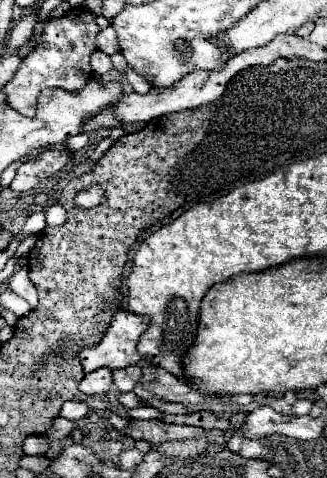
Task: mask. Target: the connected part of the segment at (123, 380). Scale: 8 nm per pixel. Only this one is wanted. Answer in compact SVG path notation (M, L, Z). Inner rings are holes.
M129 366L129 368L113 372L113 384L121 392L131 392L135 388L135 384L139 382L139 378L141 378L141 368L139 366Z

